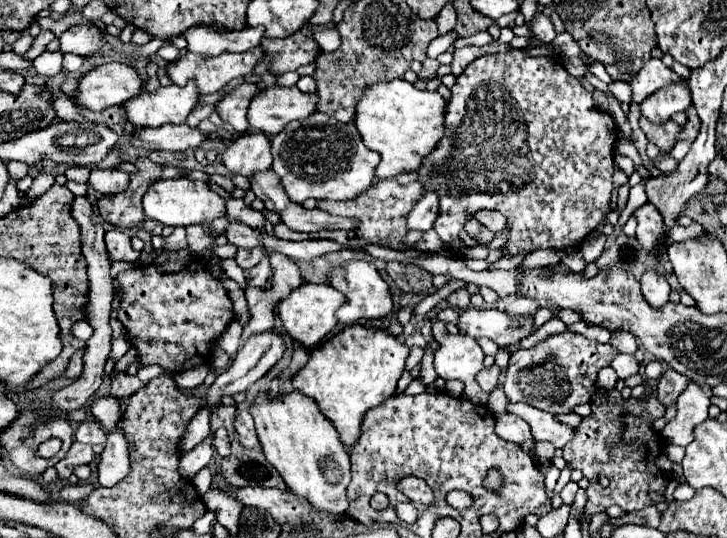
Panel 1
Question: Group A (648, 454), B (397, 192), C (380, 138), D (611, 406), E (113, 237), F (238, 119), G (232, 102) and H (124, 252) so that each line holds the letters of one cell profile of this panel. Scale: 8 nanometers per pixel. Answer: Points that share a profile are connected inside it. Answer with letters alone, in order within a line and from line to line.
A D
B
C
E H
F G

